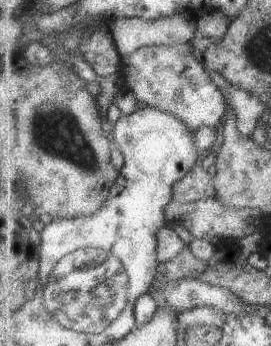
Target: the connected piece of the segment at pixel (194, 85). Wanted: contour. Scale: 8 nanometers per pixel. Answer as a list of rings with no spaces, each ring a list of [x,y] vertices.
[[[191,42],[145,46],[135,54],[122,58],[121,64],[125,87],[135,96],[139,107],[150,105],[174,113],[195,132],[203,126],[216,128],[223,123],[228,102],[202,61],[195,58],[195,48]]]

